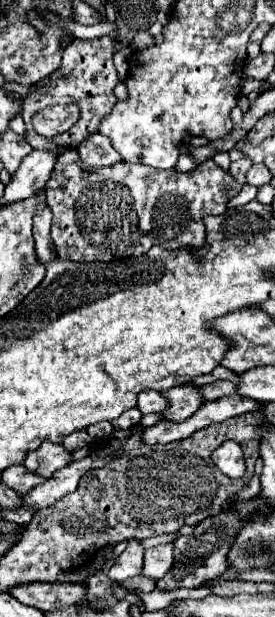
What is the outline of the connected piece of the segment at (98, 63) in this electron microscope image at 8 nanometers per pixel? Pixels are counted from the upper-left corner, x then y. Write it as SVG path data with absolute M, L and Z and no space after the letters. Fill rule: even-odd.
M110 35L100 37L100 39L92 39L92 41L76 39L72 45L68 45L68 49L64 49L62 67L56 73L52 73L50 77L46 77L30 87L28 97L23 99L21 115L24 117L24 123L26 123L24 137L32 145L32 149L44 149L44 151L76 149L86 137L100 131L102 117L106 117L118 101L114 95L114 87L120 81L118 73L114 69L114 63L112 63L114 45L116 45L116 37L110 37ZM70 103L78 103L80 111L82 111L80 121L76 125L72 125L70 131L62 133L60 137L46 139L46 137L40 137L32 129L32 113L37 113L47 106L68 105Z

